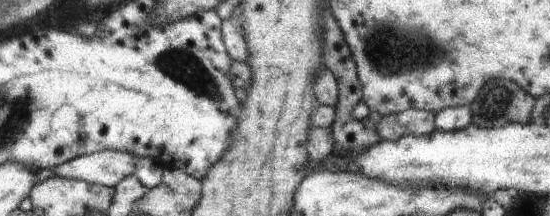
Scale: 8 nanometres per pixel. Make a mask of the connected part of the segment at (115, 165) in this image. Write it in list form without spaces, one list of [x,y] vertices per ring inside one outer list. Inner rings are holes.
[[[117,150],[98,151],[57,166],[55,177],[63,176],[114,188],[122,179],[134,175],[135,165],[140,158]]]

